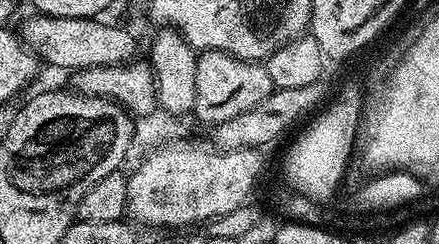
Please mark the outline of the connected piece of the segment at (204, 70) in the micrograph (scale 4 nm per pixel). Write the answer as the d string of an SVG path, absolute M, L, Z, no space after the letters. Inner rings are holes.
M202 57L196 65L196 101L193 114L199 115L207 125L223 123L264 101L275 89L272 77L268 77L261 62L233 57Z

